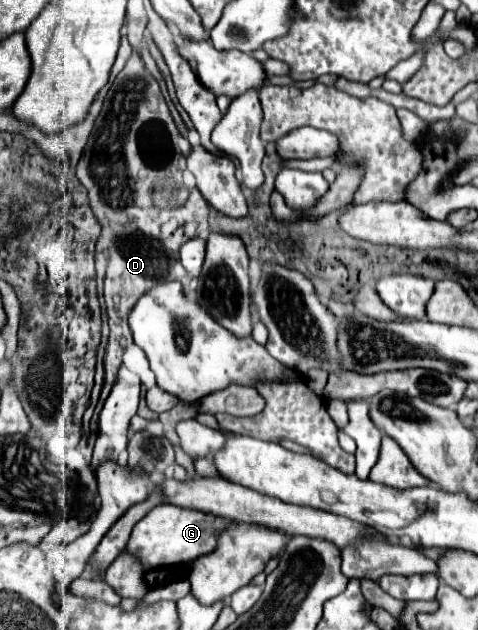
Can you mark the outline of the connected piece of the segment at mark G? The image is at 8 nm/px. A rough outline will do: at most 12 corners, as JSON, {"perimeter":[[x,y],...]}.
{"perimeter":[[153,507],[127,549],[143,567],[215,551],[229,519]]}

